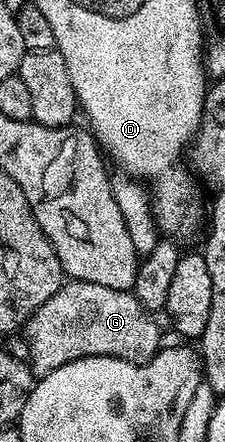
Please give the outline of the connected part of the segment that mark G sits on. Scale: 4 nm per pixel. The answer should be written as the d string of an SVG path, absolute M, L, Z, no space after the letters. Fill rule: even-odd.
M65 280L58 291L38 311L24 322L22 334L28 340L27 360L31 368L37 374L43 375L49 369L57 369L74 359L83 357L120 357L135 365L141 365L143 361L149 361L154 354L161 352L160 329L151 312L142 307L142 303L136 297L135 292L122 289L102 287L98 283L86 283L85 281Z

